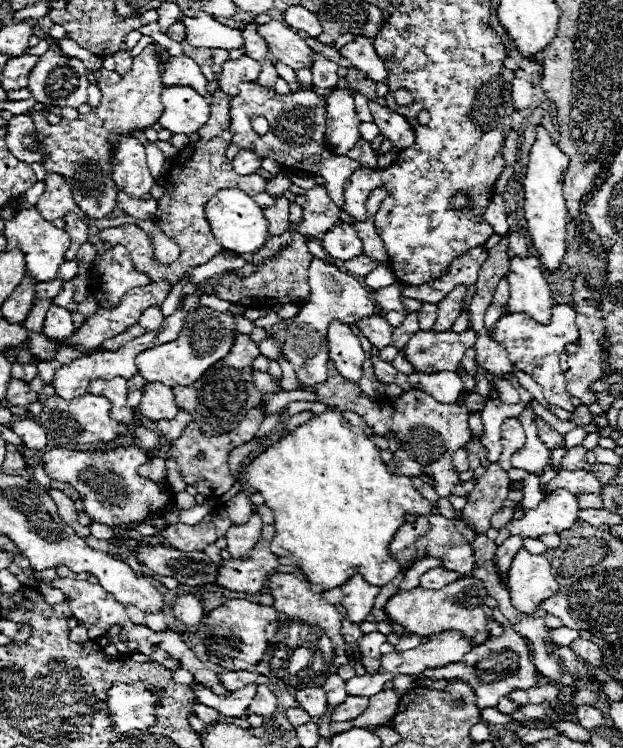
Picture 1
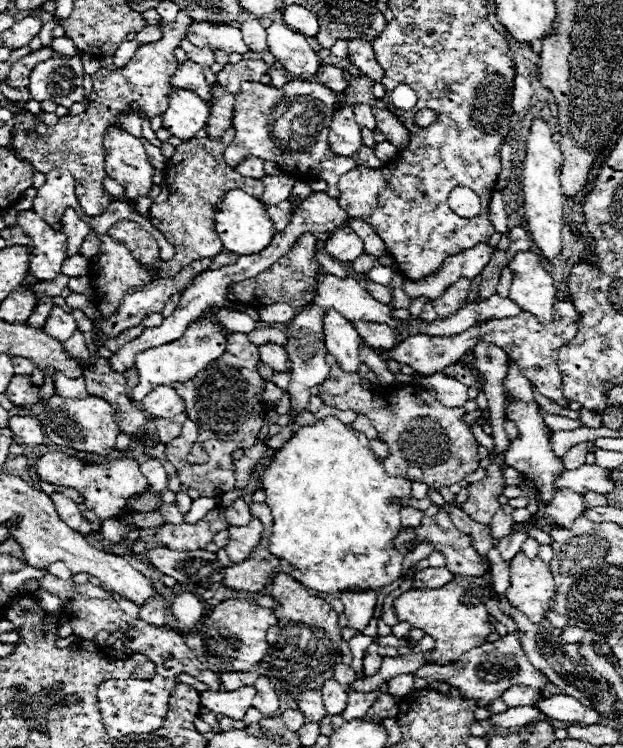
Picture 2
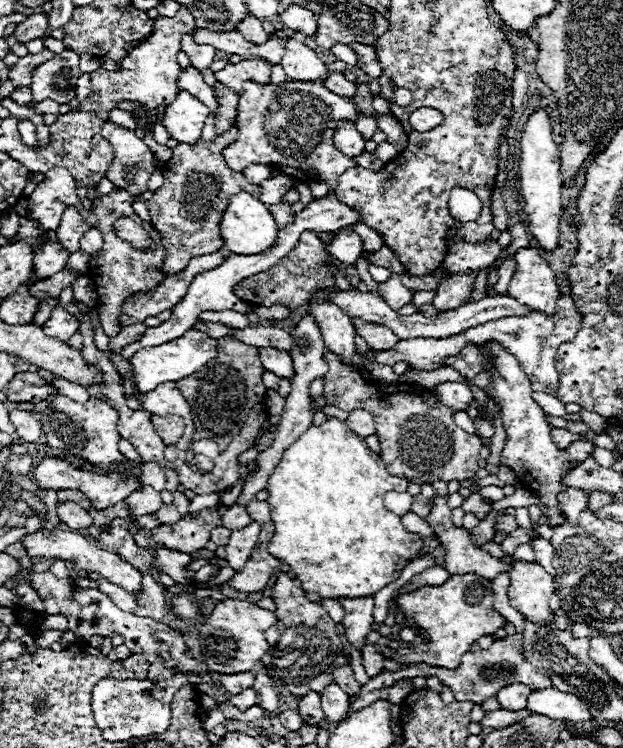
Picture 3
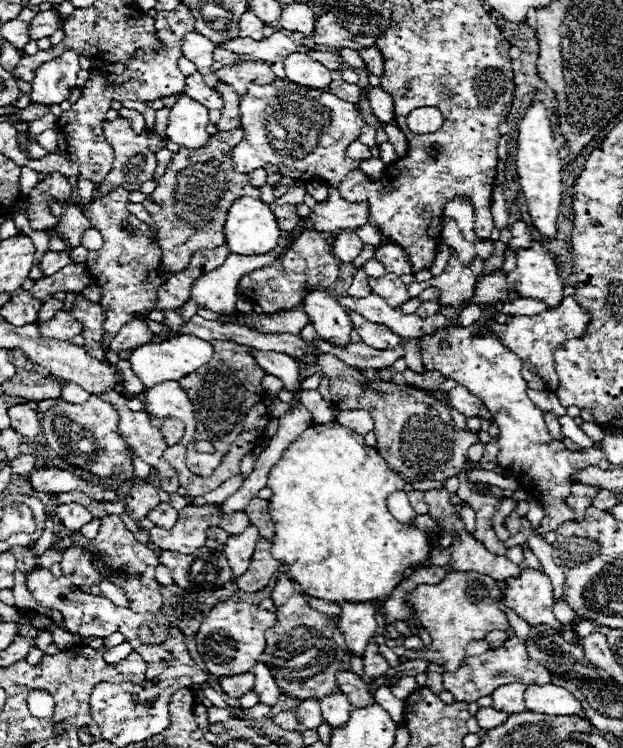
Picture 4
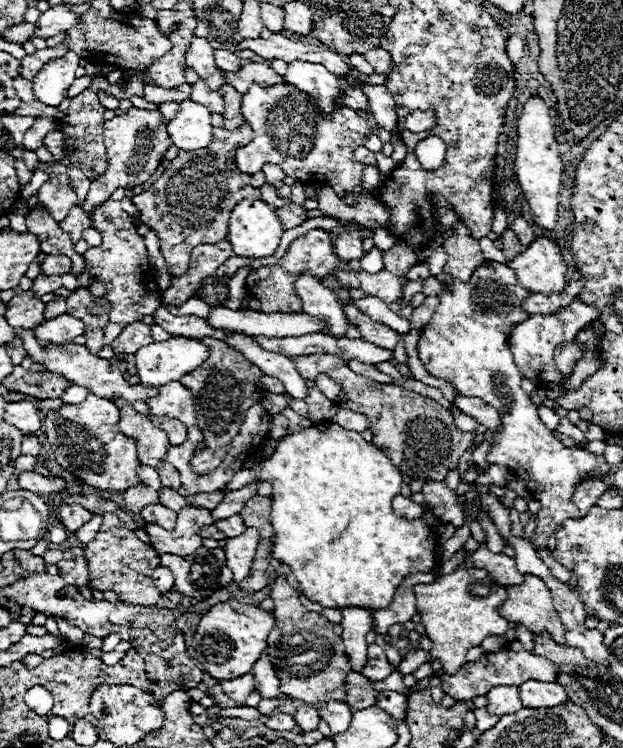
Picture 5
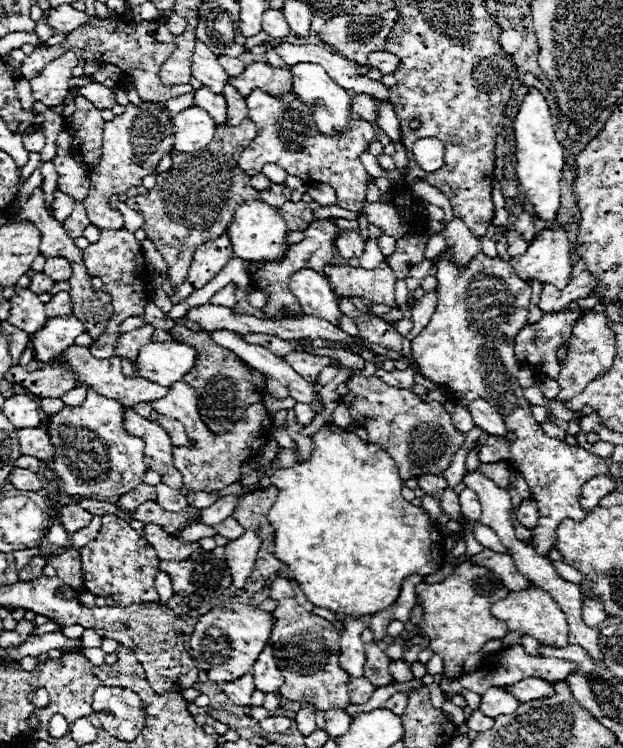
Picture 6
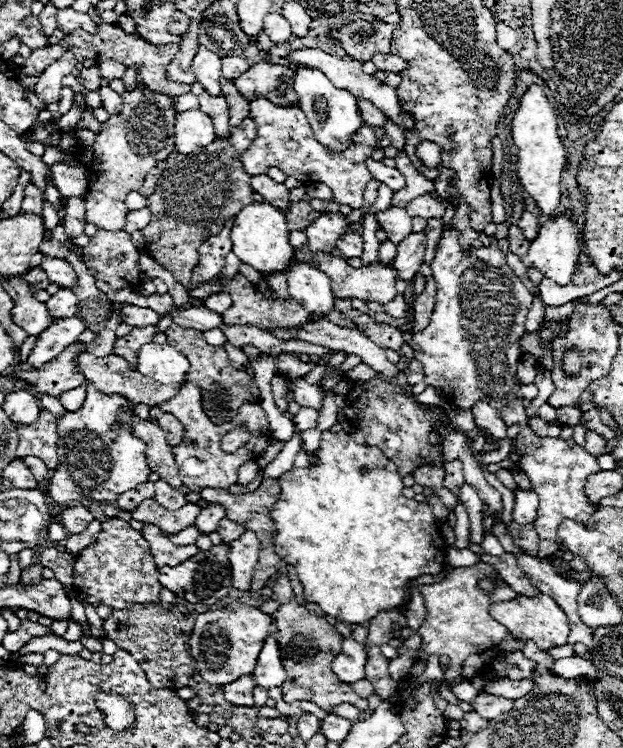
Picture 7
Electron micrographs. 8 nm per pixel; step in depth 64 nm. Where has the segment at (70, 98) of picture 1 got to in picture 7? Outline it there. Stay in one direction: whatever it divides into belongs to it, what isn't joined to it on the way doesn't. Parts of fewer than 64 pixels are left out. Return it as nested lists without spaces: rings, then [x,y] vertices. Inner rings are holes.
[[[64,52],[60,60],[56,60],[54,64],[50,64],[40,76],[38,82],[34,86],[36,96],[44,102],[44,104],[56,104],[60,102],[60,90],[62,90],[62,80],[64,76],[68,76],[76,66],[76,58],[74,52]]]

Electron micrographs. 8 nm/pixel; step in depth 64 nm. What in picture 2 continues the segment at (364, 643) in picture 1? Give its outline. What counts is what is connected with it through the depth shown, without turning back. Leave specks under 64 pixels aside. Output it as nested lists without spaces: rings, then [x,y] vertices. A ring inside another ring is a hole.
[[[372,652],[364,654],[364,674],[372,676],[374,672],[378,672],[380,664],[382,664],[382,656],[380,654],[372,654]]]

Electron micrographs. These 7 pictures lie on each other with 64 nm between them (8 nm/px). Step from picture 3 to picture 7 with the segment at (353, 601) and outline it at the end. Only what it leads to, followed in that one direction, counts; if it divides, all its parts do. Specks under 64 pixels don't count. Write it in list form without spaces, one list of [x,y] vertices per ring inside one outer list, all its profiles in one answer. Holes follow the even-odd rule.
[[[352,636],[342,638],[342,650],[334,660],[334,672],[342,682],[358,682],[364,678],[366,650],[364,644],[356,642]]]

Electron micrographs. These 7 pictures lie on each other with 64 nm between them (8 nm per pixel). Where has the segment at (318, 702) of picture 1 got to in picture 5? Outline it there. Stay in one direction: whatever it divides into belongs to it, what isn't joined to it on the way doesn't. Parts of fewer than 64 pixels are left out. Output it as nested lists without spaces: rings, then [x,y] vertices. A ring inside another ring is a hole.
[[[302,704],[302,706],[296,710],[294,718],[296,718],[296,724],[300,726],[302,732],[312,732],[312,730],[316,730],[316,728],[318,728],[318,722],[320,722],[318,710],[314,710],[314,706],[308,706],[308,704]]]

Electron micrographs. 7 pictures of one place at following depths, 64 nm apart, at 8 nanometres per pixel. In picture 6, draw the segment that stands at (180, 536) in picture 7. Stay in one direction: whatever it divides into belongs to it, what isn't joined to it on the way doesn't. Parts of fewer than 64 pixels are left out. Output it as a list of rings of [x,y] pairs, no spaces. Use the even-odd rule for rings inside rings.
[[[194,524],[182,532],[184,540],[200,540],[200,538],[214,538],[218,532],[214,528],[206,528],[206,524]]]

